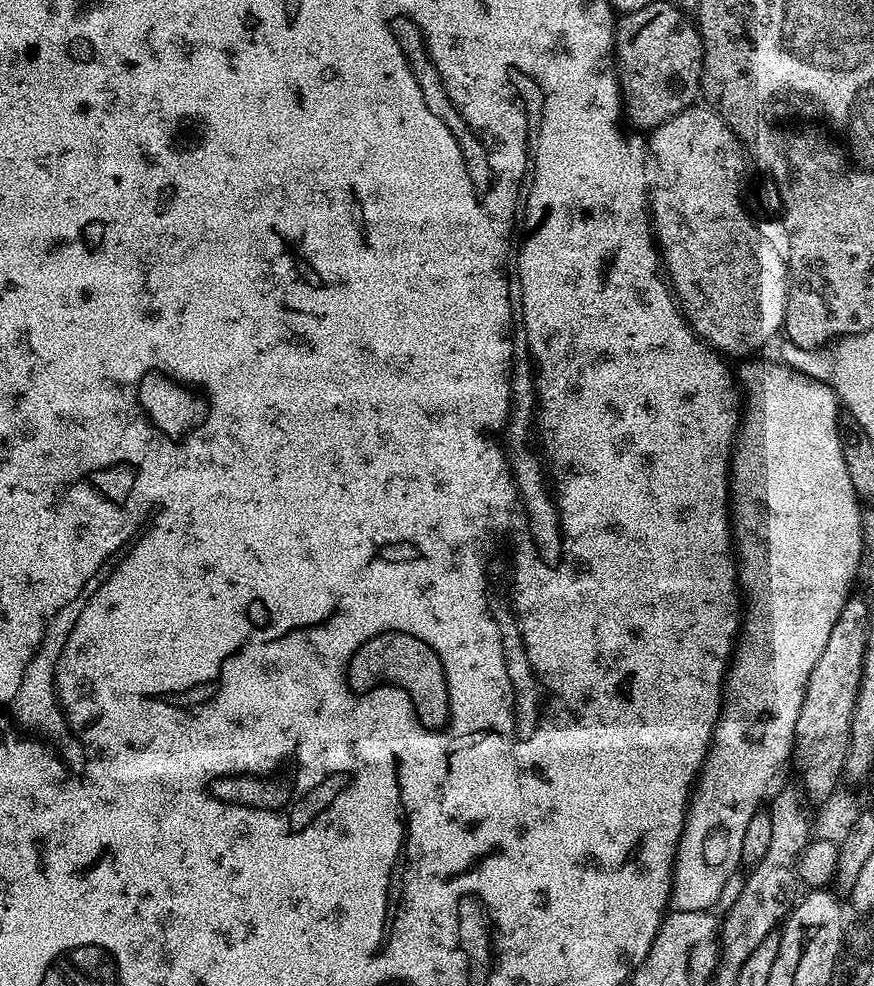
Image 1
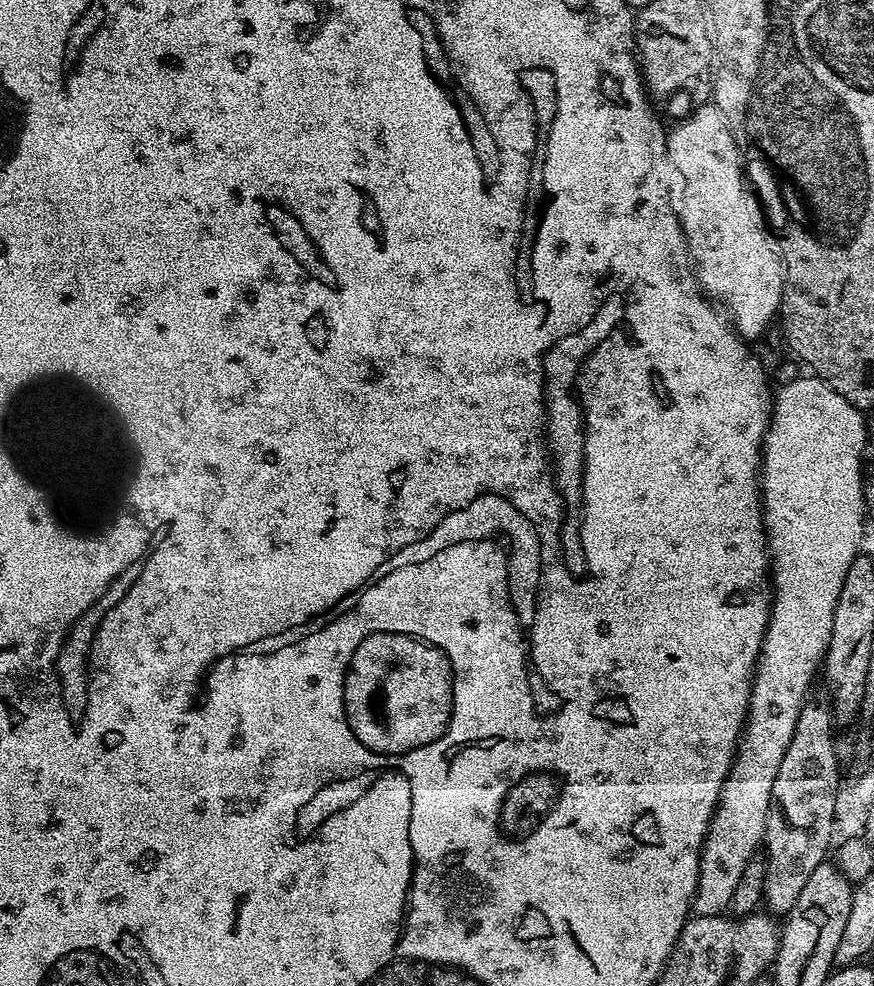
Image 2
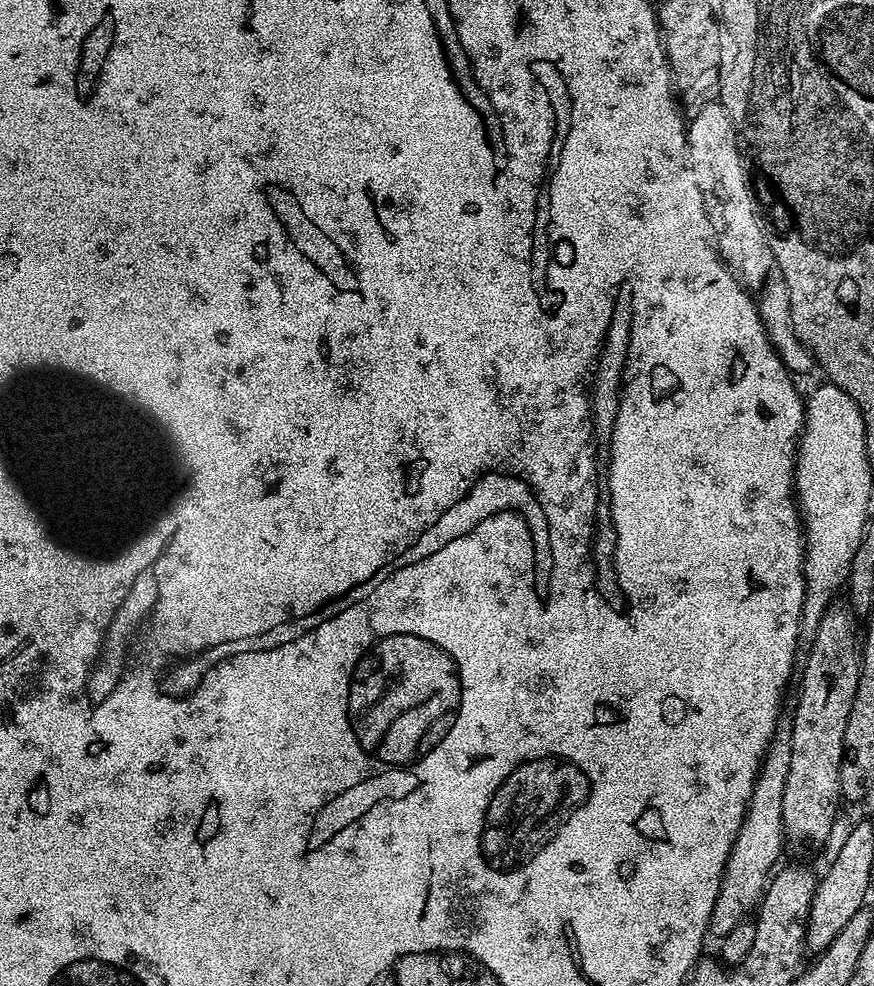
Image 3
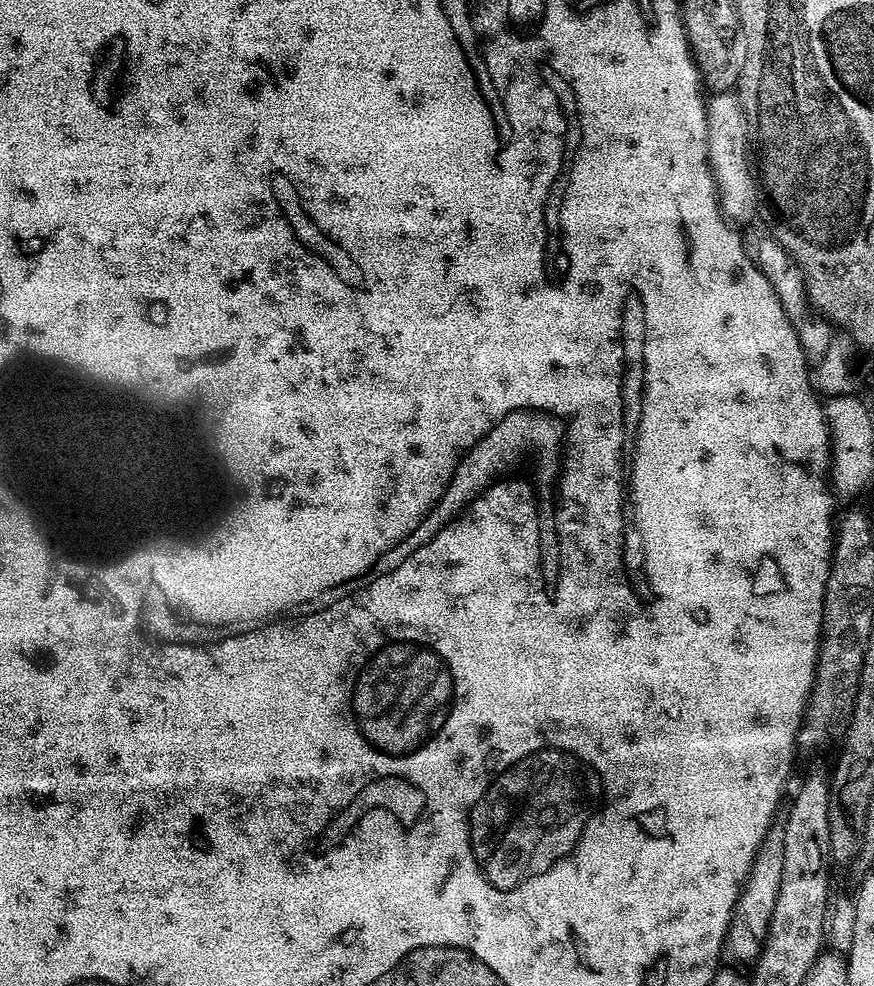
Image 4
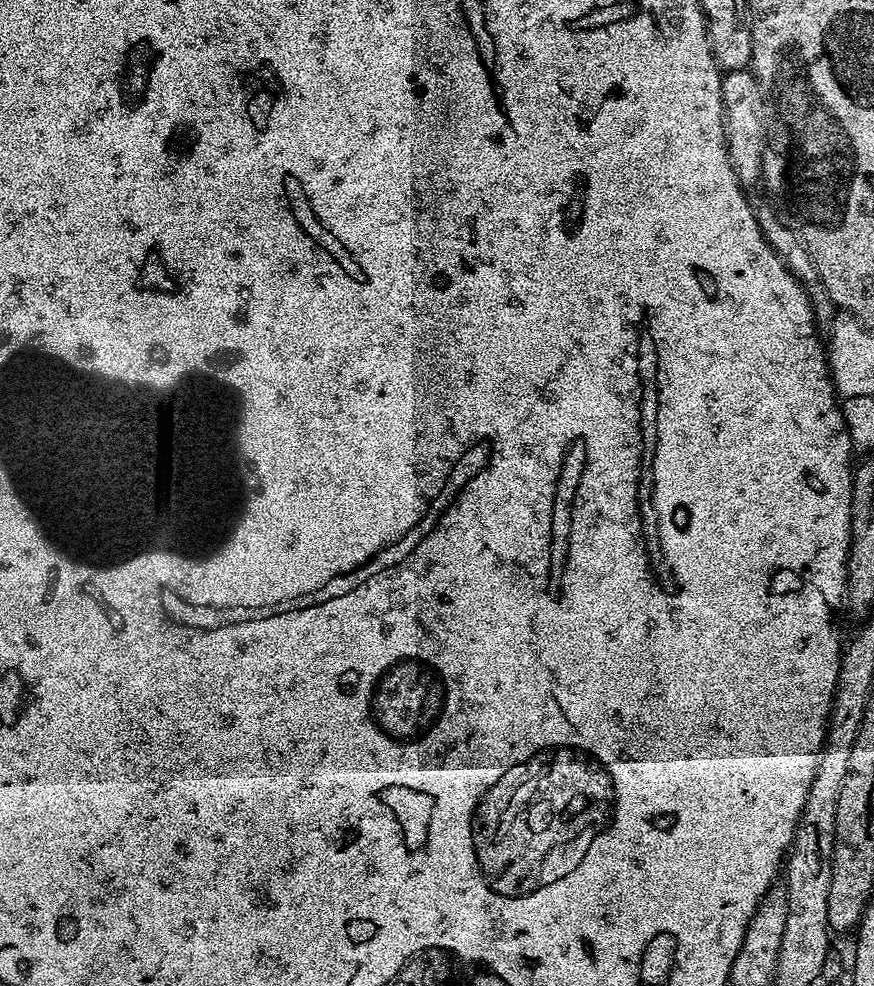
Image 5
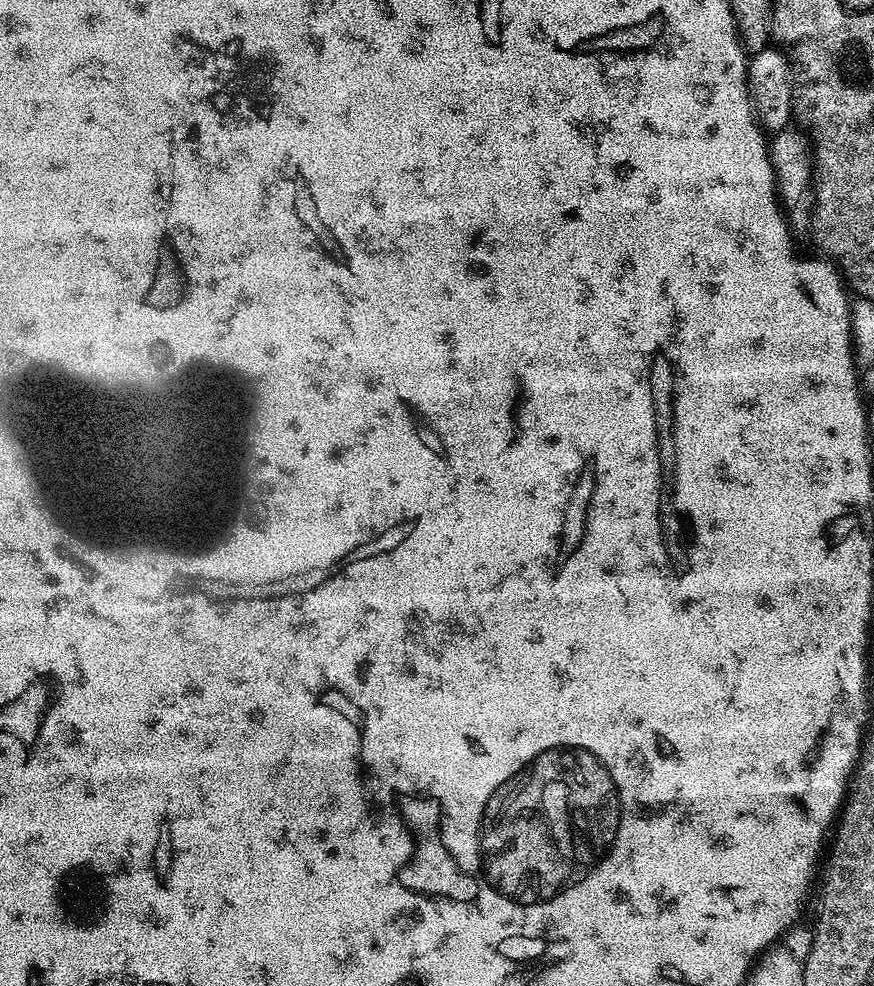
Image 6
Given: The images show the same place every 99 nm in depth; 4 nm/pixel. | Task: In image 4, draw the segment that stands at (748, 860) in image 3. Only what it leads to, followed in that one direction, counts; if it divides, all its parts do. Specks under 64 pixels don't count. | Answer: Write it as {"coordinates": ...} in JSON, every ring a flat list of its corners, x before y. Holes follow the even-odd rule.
{"coordinates":[[773,823,772,827,760,843,760,849,748,872,748,878,744,881,744,887,740,889,740,897,732,911,732,917,728,923,728,934,724,937,723,959,732,966,751,965,760,959,760,952,764,948,764,940,768,936,770,918,774,914,774,906,778,902,778,894,782,886,782,874,786,862,786,838,784,837,783,823]]}

